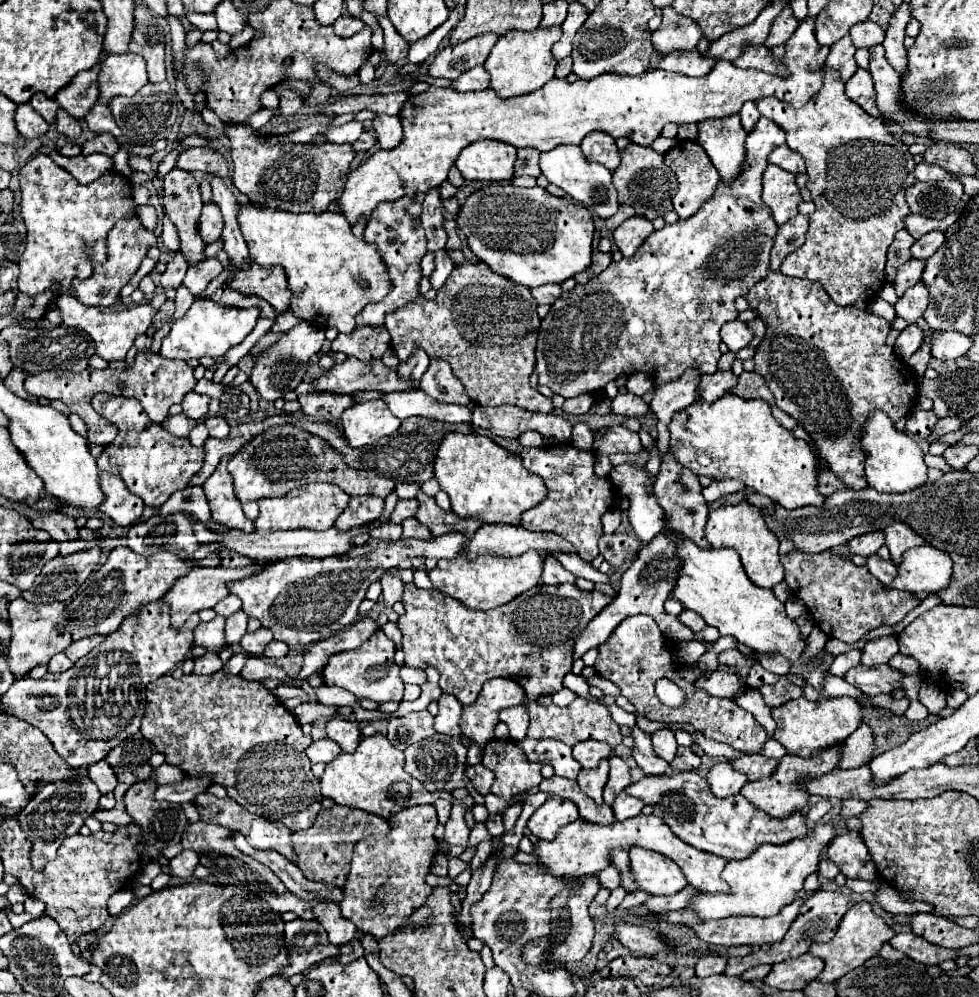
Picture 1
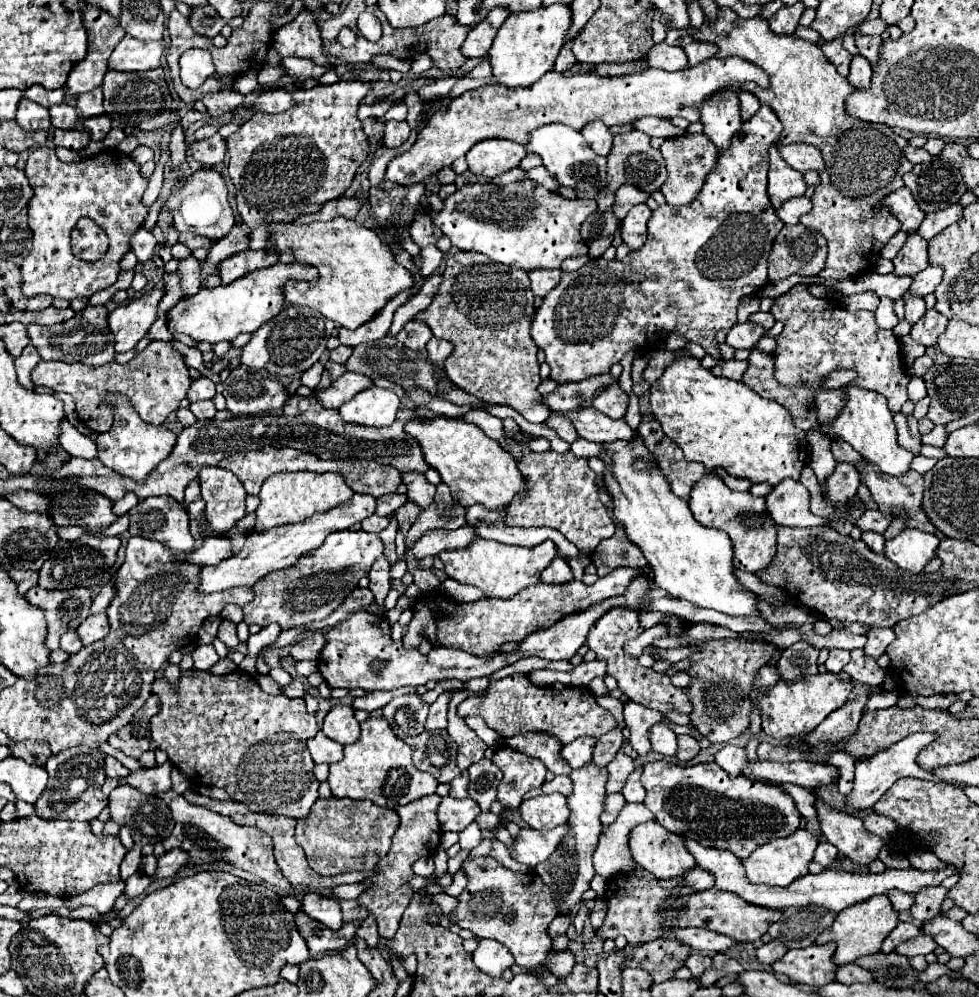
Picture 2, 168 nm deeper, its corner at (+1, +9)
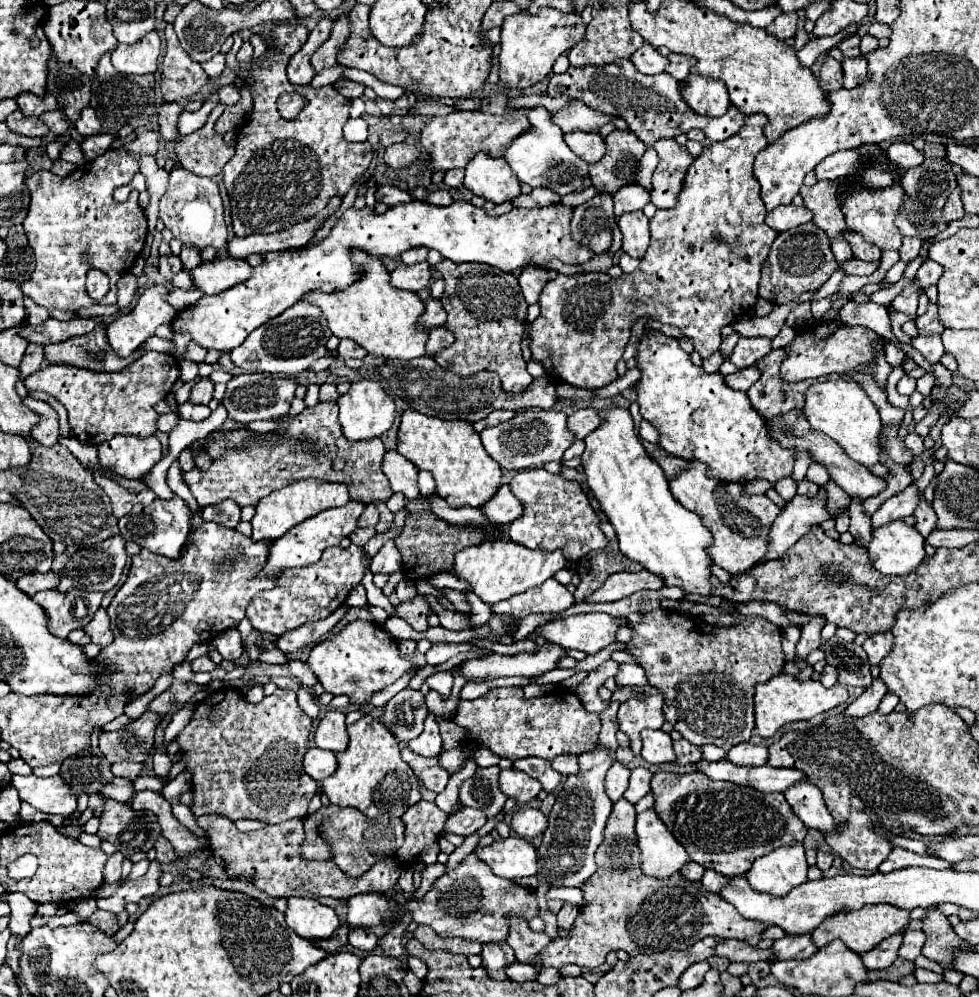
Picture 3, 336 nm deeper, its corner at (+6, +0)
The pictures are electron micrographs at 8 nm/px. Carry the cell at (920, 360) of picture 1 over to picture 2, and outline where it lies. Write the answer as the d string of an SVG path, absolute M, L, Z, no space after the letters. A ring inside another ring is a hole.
M927 309L925 315L913 325L913 329L911 329L909 335L911 335L919 345L931 347L931 345L937 343L939 335L945 331L947 321L949 321L949 319L943 317L943 315L939 315L935 309Z

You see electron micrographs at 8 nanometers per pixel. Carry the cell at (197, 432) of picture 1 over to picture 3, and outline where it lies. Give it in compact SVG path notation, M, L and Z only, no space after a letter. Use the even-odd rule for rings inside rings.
M168 412L168 414L162 414L158 420L156 420L156 428L160 432L172 432L172 428L178 424L178 416Z

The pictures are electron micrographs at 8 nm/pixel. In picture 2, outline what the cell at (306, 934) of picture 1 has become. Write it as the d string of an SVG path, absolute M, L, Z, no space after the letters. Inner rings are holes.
M303 911L295 913L295 923L301 937L307 941L311 957L323 955L327 951L343 951L357 931L355 923L345 923L339 931L331 931L323 923L307 917L307 913Z

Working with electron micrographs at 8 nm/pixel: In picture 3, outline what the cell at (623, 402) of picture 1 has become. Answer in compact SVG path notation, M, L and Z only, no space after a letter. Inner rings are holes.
M584 408L584 410L578 410L572 416L568 416L568 430L580 440L584 440L600 424L602 422L598 418L598 410L592 410L592 408Z

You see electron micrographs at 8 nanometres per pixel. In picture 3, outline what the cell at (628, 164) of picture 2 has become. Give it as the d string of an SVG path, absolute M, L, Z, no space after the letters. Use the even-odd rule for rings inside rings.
M614 130L604 138L604 142L606 142L606 154L596 164L590 164L590 180L598 188L598 192L608 190L610 194L614 194L622 186L636 182L636 172L640 170L640 158L646 146L642 146L642 142L630 130Z

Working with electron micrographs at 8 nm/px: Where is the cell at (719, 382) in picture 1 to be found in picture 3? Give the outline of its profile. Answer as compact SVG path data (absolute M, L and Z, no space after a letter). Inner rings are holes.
M756 366L752 368L746 368L746 370L738 370L736 374L730 374L726 376L726 384L734 390L742 390L742 392L748 392L748 388L760 378L760 370Z

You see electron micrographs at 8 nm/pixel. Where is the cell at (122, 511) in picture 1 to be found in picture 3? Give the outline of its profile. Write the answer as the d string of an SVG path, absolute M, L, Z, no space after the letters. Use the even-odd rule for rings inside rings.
M26 396L22 400L32 412L36 412L40 416L40 422L32 428L32 438L42 444L42 446L54 446L58 442L58 414L52 406L48 406L46 402L34 400L30 396Z

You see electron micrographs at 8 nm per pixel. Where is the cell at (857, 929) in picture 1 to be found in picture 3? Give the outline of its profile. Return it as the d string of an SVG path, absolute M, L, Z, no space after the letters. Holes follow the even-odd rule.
M866 904L860 910L844 910L844 912L838 912L838 914L826 918L812 932L812 938L814 938L814 944L818 948L822 948L828 942L840 938L852 952L864 954L864 952L870 952L874 946L878 946L884 938L888 938L892 934L898 934L898 932L904 932L908 922L910 922L910 912L908 910L898 910L896 906L890 906L890 904Z

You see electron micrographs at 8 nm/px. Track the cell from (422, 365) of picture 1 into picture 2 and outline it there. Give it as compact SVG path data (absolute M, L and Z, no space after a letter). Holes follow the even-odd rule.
M409 321L397 335L397 339L409 347L409 349L417 349L417 351L423 351L427 341L433 337L433 333L427 329L427 325L419 325L415 321Z

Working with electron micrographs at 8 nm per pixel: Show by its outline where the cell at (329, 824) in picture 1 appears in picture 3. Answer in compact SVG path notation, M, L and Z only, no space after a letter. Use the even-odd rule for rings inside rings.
M322 806L318 812L304 818L306 828L306 842L302 844L302 854L306 860L332 860L346 874L358 876L370 870L374 862L386 856L394 856L396 850L404 842L404 822L400 818L380 816L380 818L366 818L354 808L342 806Z

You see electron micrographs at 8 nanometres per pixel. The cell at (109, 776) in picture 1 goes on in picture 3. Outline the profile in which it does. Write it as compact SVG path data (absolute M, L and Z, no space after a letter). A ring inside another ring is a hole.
M118 762L118 764L112 764L112 774L134 780L140 776L142 768L144 768L144 764L140 764L140 762Z

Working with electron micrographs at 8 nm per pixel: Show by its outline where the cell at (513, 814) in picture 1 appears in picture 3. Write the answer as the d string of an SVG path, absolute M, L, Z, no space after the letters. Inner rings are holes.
M620 798L612 806L604 840L594 856L598 868L582 884L584 898L578 918L566 938L556 938L538 954L538 960L534 960L536 968L562 968L566 964L596 968L606 962L606 954L612 950L624 950L630 956L656 954L662 950L686 950L706 936L718 936L724 940L736 938L752 946L762 940L768 924L742 918L730 902L720 894L708 892L700 882L690 882L680 872L662 880L646 876L640 868L642 860L634 824L634 804Z

